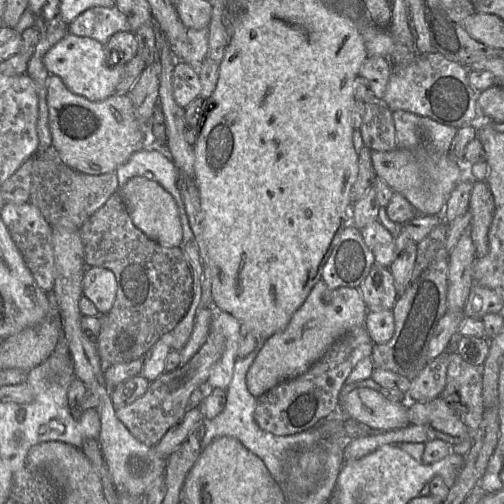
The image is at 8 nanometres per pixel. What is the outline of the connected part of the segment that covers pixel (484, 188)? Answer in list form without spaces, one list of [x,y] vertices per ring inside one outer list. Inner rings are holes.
[[[474,181],[470,195],[470,233],[476,258],[484,257],[489,250],[489,229],[493,221],[495,205],[486,181]]]

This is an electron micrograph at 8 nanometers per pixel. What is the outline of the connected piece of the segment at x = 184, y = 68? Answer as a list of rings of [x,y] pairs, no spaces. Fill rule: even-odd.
[[[177,60],[173,73],[173,95],[176,102],[186,108],[202,90],[198,69],[183,60]]]

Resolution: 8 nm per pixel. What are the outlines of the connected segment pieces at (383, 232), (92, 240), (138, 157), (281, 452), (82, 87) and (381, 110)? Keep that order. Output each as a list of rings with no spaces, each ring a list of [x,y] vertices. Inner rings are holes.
[[[375,220],[359,230],[367,247],[372,251],[375,262],[390,267],[395,252],[394,235]]]
[[[119,190],[115,192],[101,208],[99,208],[85,221],[85,223],[80,228],[80,236],[83,242],[85,263],[87,267],[107,268],[114,273],[117,281],[117,294],[115,302],[112,309],[107,314],[100,314],[106,315],[106,317],[103,319],[103,326],[101,328],[100,334],[96,338],[96,345],[104,368],[106,369],[107,367],[117,363],[129,362],[140,358],[144,359],[146,353],[150,350],[150,348],[165,334],[171,332],[172,329],[179,323],[179,321],[184,317],[191,305],[193,299],[193,271],[182,246],[162,246],[156,241],[150,239],[144,232],[136,227],[130,217],[128,209],[119,193]]]
[[[150,146],[135,152],[115,171],[119,187],[135,176],[145,176],[158,182],[174,198],[178,207],[183,230],[183,243],[194,240],[194,233],[189,225],[184,202],[178,188],[179,170],[165,150],[166,147]]]
[[[257,338],[255,349],[247,356],[236,360],[233,377],[227,388],[225,407],[215,418],[206,421],[206,431],[201,441],[201,450],[218,437],[231,436],[238,439],[250,452],[264,462],[273,479],[283,488],[286,494],[286,465],[290,455],[299,449],[311,447],[325,437],[322,437],[315,427],[293,435],[277,436],[262,430],[256,423],[254,412],[257,398],[247,388],[246,374],[265,341],[264,338]]]
[[[68,32],[45,54],[43,61],[47,71],[59,76],[70,91],[90,101],[102,101],[115,94],[126,66],[121,63],[109,66],[108,53],[108,49],[99,41]]]
[[[381,101],[366,103],[360,127],[364,147],[374,151],[392,151],[397,148],[393,112]]]

